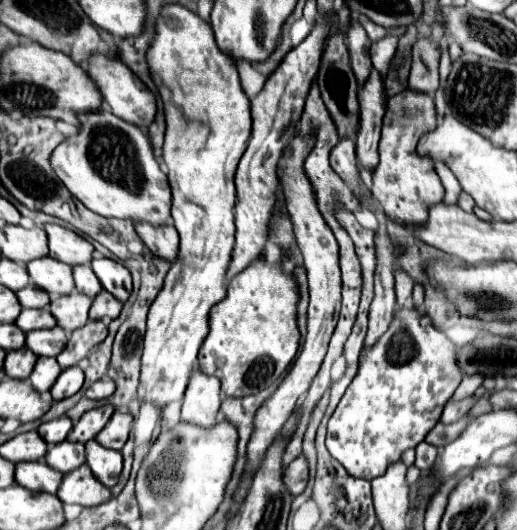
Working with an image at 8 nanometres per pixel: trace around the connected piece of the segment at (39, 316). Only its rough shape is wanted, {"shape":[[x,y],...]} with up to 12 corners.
{"shape":[[22,310],[16,326],[22,332],[56,326],[50,310]]}

